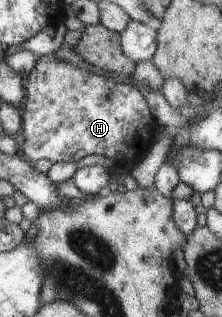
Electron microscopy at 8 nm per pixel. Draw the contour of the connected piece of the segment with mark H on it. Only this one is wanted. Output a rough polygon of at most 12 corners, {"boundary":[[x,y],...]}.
{"boundary":[[38,57],[18,152],[131,168],[157,122],[135,85]]}

